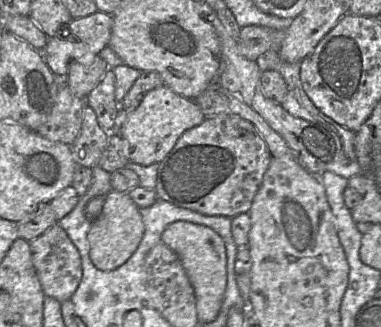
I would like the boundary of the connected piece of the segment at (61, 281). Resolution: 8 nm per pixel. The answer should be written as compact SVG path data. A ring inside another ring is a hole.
M55 223L29 242L32 262L45 296L62 303L70 300L82 278L80 254L62 227Z

